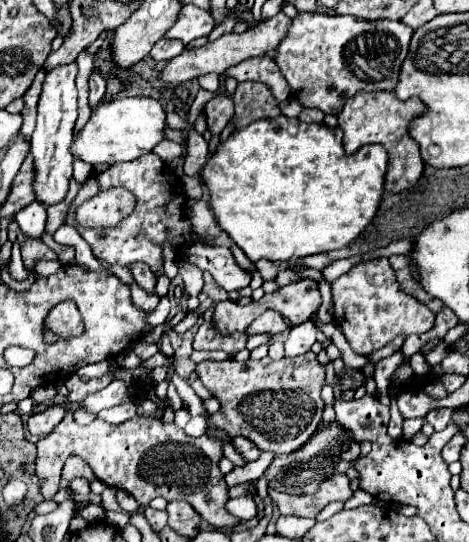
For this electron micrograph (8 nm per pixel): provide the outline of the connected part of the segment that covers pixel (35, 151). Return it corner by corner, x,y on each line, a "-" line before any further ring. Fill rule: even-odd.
77,64
59,66
47,72
43,92
39,98
39,116
37,126
31,136
31,156
33,156
33,192
35,200
43,206
53,206
65,200
69,192
69,180
73,176
73,156
69,152
71,140
73,140
73,128
77,120

